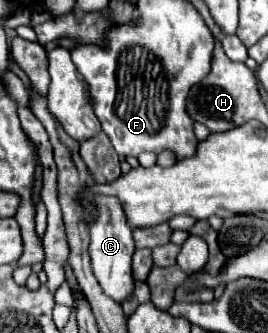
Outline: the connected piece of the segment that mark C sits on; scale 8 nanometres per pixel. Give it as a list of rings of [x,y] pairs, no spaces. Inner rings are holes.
[[[98,196],[96,198],[100,214],[98,220],[90,226],[90,260],[92,260],[92,270],[102,286],[104,294],[116,300],[118,304],[134,294],[134,276],[132,276],[132,254],[134,254],[134,238],[132,238],[132,228],[126,222],[126,216],[120,208],[118,198],[110,196]]]

